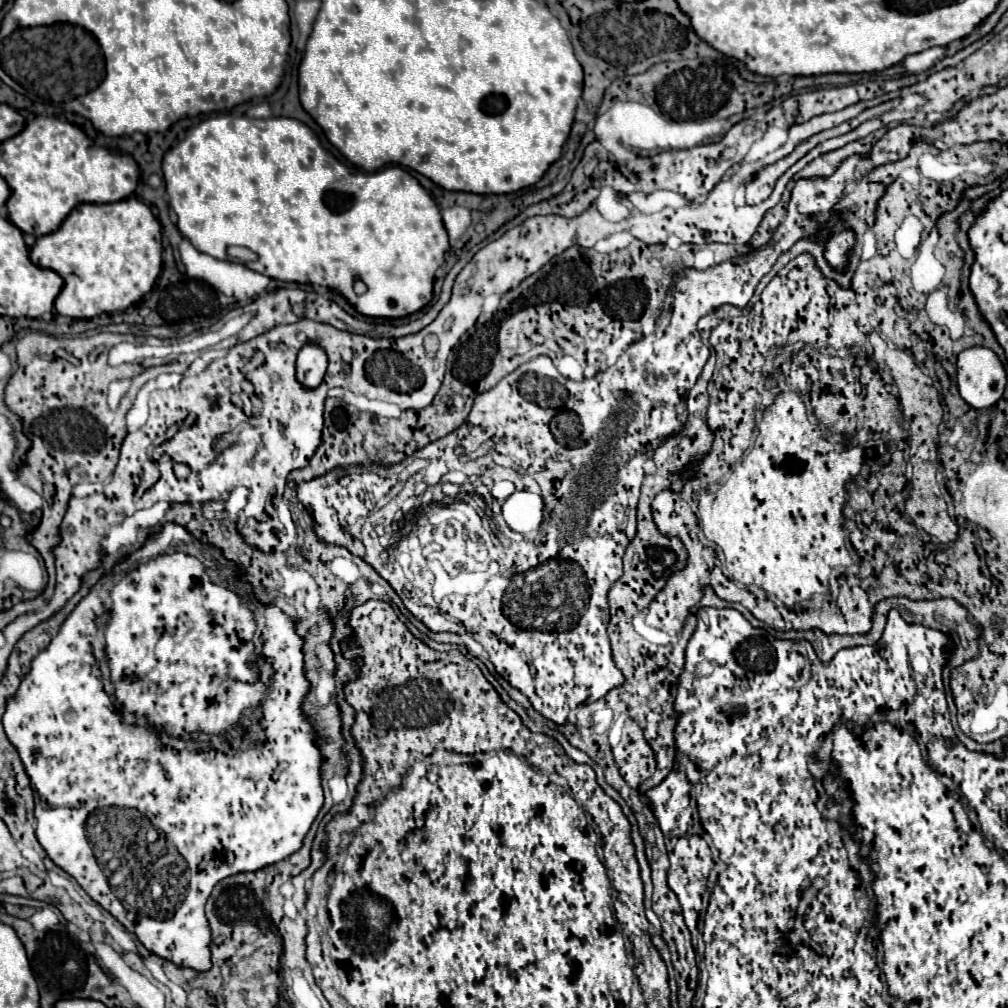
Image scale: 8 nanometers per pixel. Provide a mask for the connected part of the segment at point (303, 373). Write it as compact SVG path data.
M308 342L300 352L298 352L298 362L296 362L296 378L306 386L306 388L316 388L320 386L324 374L328 368L328 356L316 342Z

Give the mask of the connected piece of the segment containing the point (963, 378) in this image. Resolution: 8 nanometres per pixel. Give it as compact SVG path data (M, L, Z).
M972 346L958 354L958 390L976 410L994 406L1004 392L1006 372L1000 358L984 346Z

